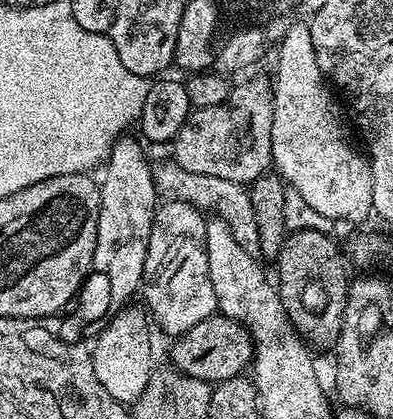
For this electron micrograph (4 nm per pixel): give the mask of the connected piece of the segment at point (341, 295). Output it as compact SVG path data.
M298 229L289 232L280 256L274 261L282 307L288 321L309 346L329 350L335 346L344 322L350 284L350 276L344 270L344 257L332 239L322 231Z

